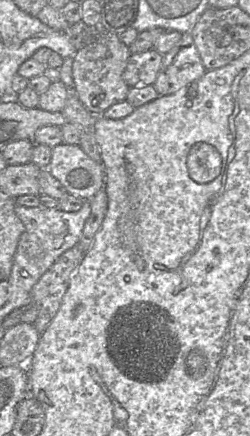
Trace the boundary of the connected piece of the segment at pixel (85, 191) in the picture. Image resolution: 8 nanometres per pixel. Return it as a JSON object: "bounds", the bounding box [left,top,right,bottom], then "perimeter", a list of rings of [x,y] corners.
{"bounds":[47,143,105,200],"perimeter":[[[62,143],[52,148],[47,168],[71,195],[90,200],[105,184],[101,162],[91,159],[79,145]]]}

